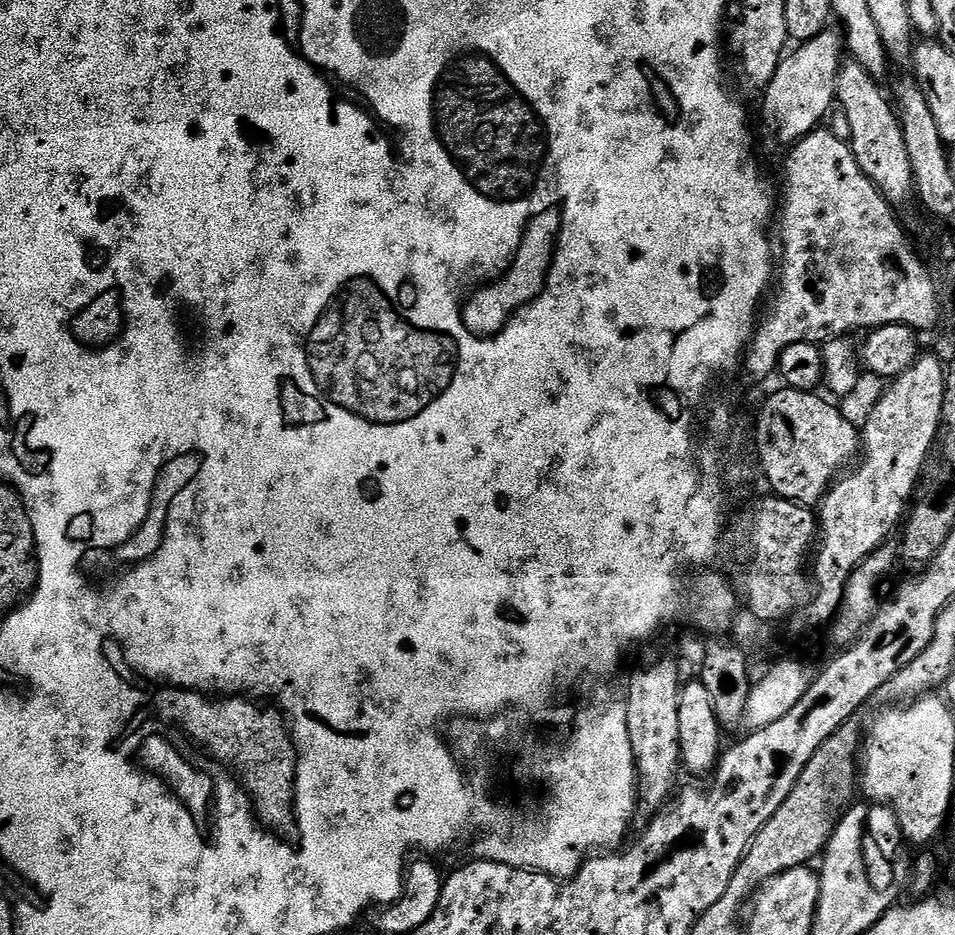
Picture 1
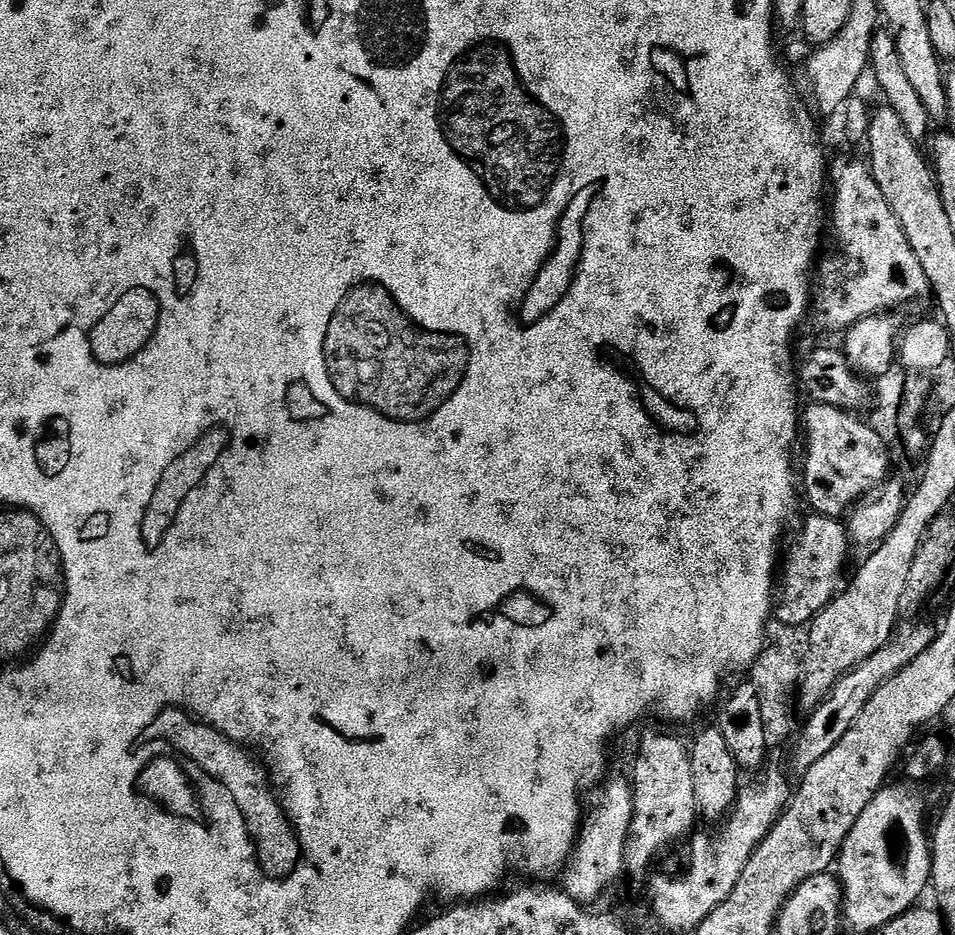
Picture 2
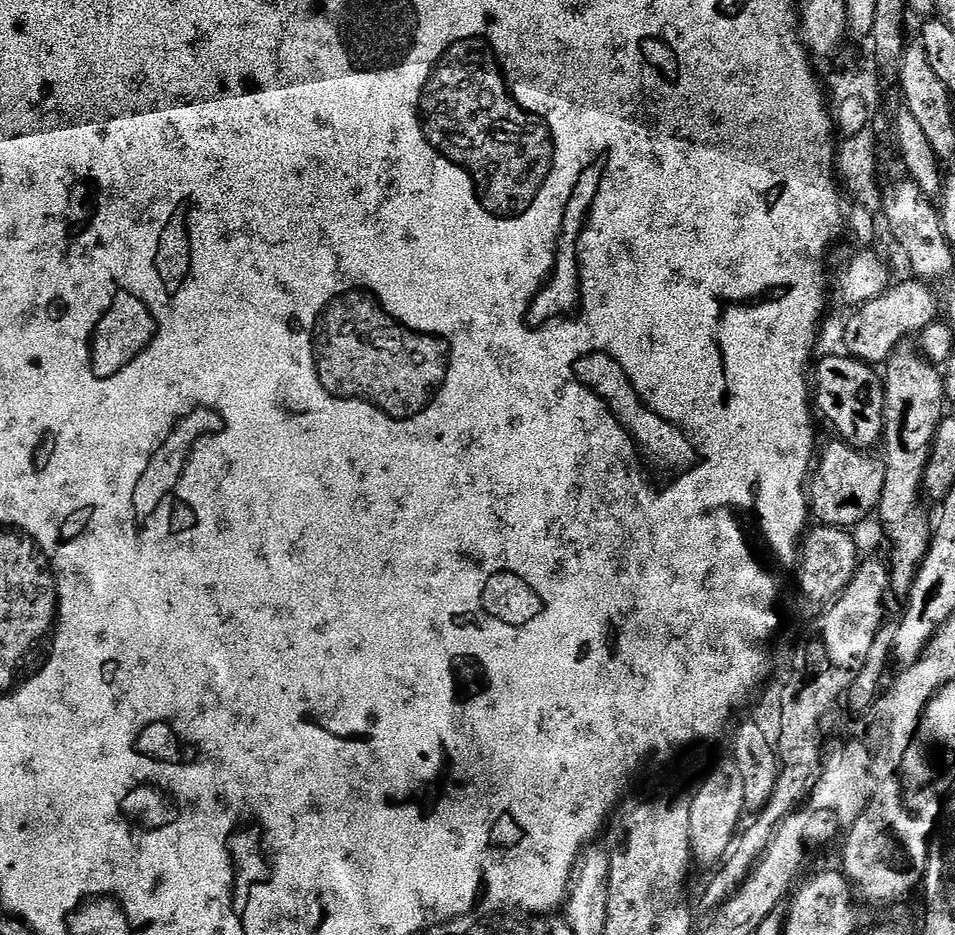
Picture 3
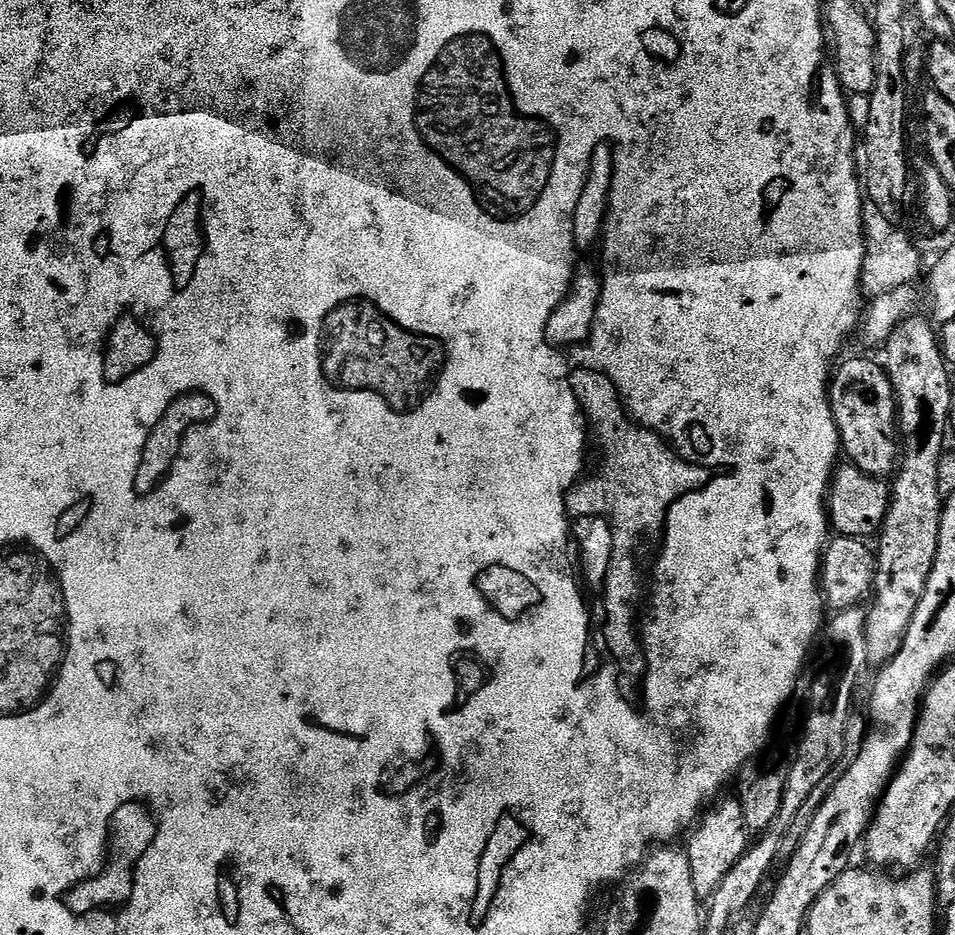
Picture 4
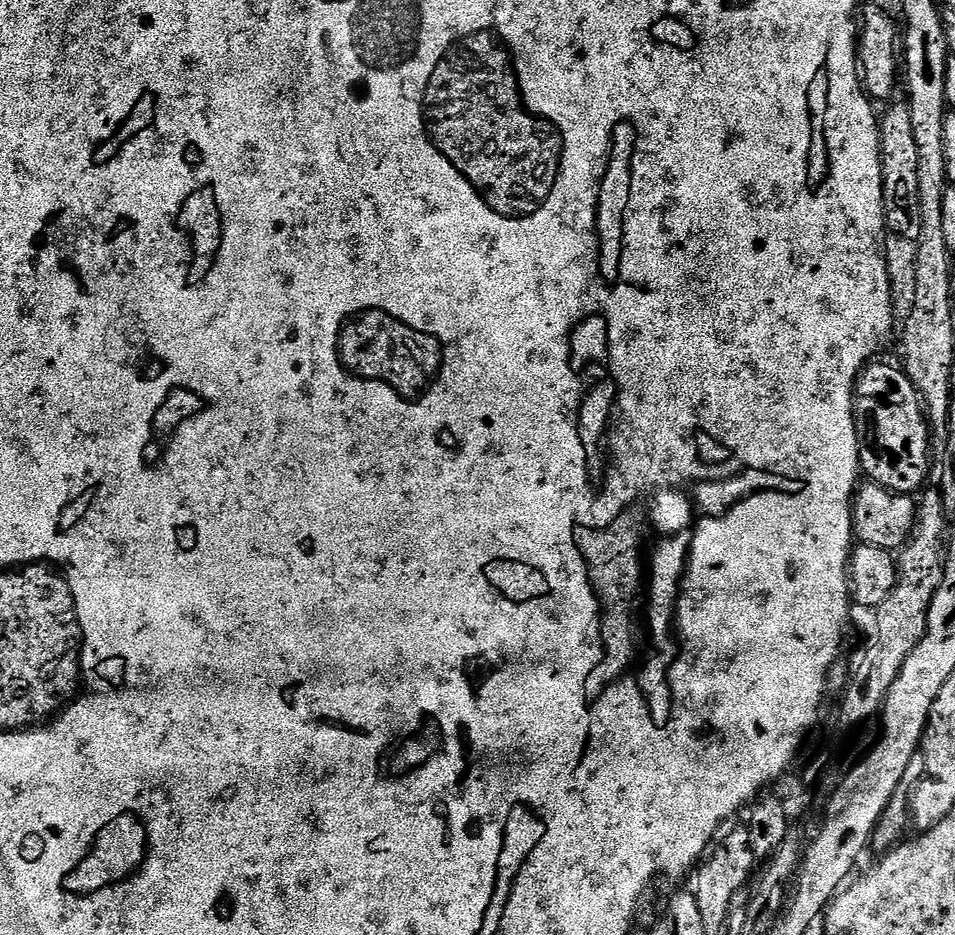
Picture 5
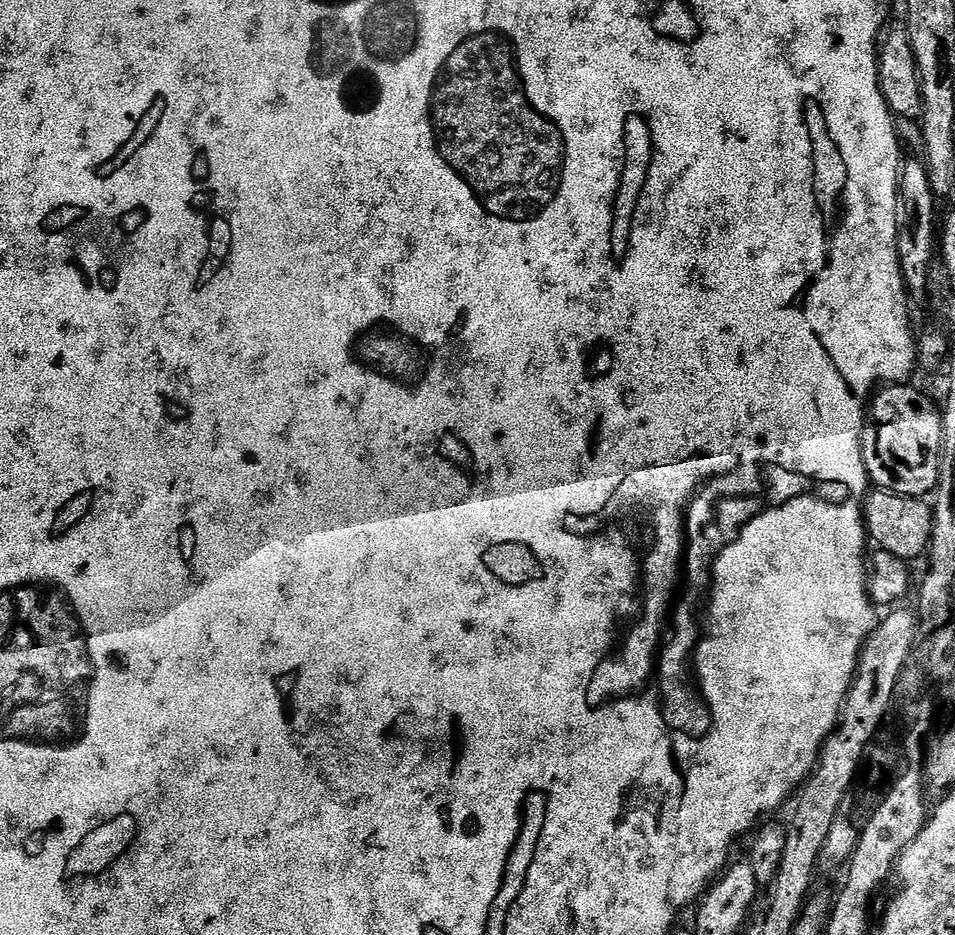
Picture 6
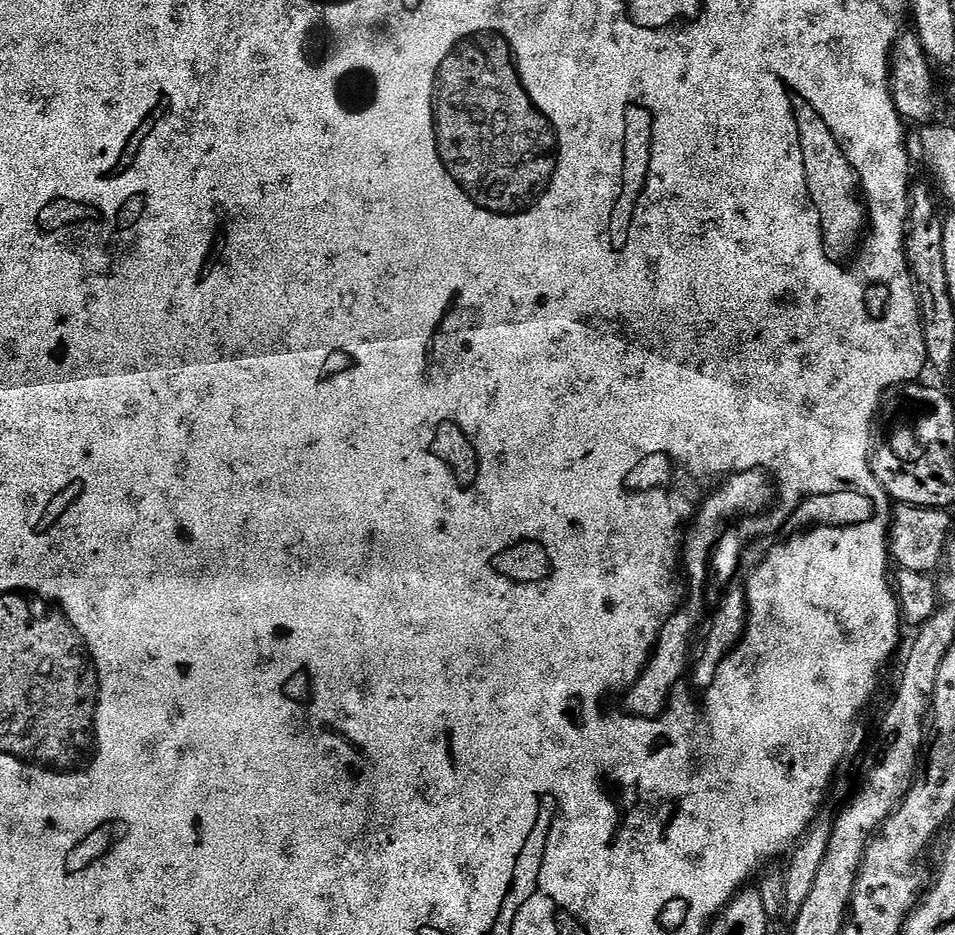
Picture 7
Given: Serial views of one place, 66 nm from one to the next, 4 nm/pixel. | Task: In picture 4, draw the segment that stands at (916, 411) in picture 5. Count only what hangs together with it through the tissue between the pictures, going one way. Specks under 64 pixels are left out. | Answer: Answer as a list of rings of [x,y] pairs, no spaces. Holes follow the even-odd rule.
[[[848,360],[842,364],[835,369],[830,384],[830,399],[836,425],[840,427],[843,455],[849,456],[854,467],[867,476],[891,477],[897,471],[902,456],[898,443],[898,401],[892,379],[888,377],[883,363]]]

